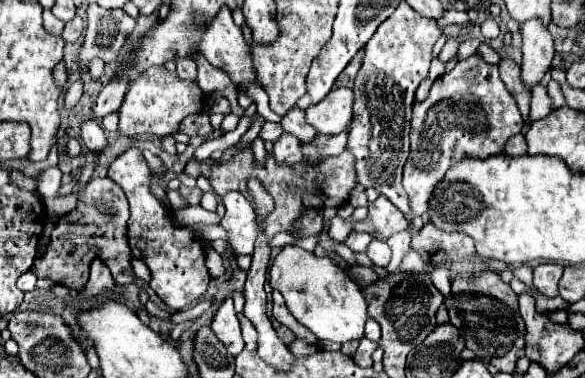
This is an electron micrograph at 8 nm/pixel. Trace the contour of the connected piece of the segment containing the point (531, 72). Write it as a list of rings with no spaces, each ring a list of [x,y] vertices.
[[[538,19],[524,21],[520,25],[522,31],[522,81],[532,87],[536,85],[544,73],[550,69],[554,57],[554,41],[548,31],[548,25],[542,25]]]

